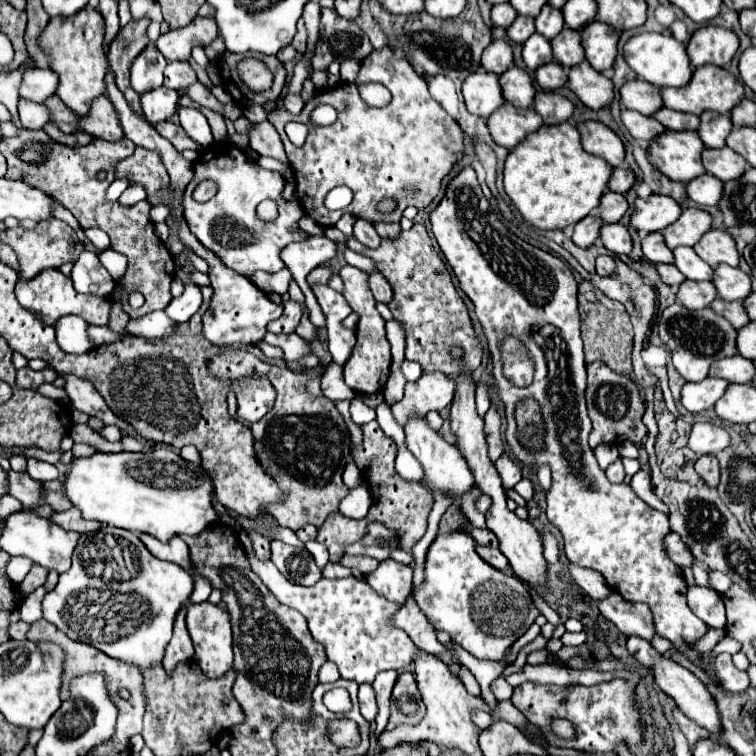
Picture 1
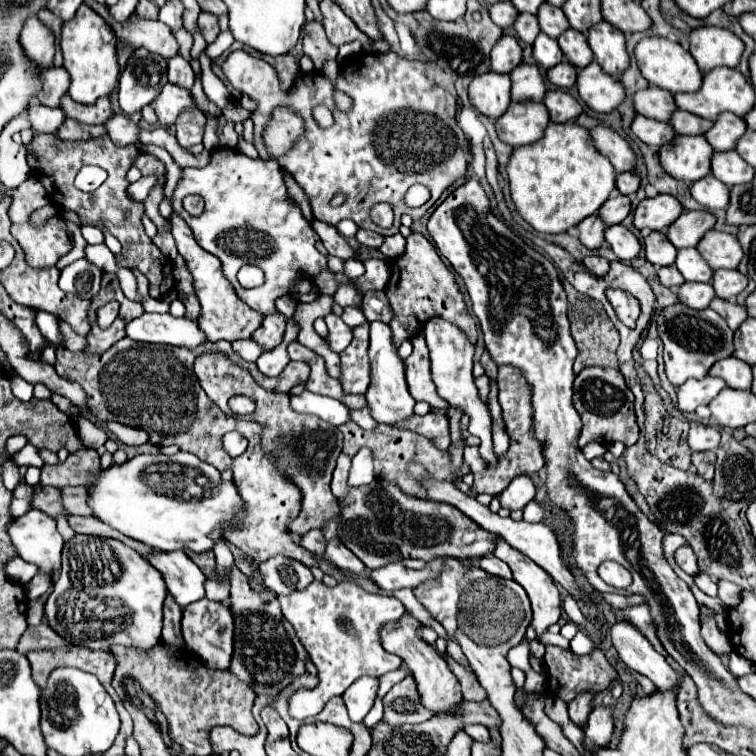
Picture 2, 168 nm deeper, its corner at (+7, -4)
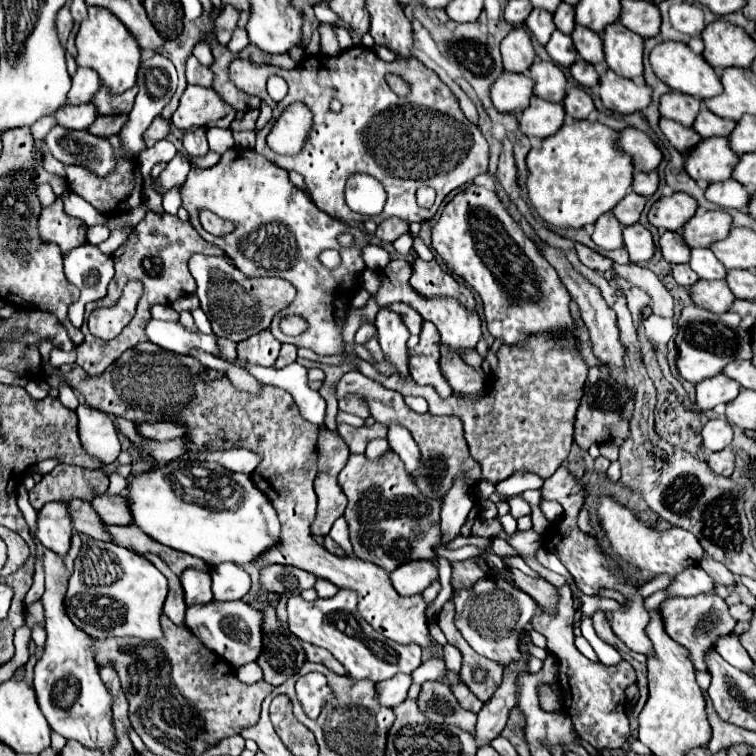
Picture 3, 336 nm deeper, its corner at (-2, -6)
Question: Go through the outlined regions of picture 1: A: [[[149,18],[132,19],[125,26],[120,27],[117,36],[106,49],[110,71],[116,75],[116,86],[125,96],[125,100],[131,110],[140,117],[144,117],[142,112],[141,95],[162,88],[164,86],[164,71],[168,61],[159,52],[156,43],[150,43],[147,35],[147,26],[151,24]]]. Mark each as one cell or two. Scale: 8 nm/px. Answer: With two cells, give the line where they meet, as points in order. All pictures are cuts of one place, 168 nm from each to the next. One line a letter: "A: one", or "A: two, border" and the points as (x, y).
A: two, border (150, 43), (131, 62), (129, 68), (129, 84), (140, 95)

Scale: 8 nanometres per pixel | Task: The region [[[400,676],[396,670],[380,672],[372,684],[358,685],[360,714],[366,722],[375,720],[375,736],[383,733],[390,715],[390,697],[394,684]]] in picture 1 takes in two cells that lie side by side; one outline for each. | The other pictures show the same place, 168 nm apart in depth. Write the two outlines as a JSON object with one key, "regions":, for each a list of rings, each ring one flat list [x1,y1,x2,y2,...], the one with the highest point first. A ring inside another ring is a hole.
{"regions":[[[387,670,380,672,380,674,376,676,374,682,372,682,378,705,378,713,375,717,375,724,377,726,375,726,374,731,376,737,386,730,390,715,390,697,398,676,400,676,400,672,396,670]],[[364,683,358,685,358,701,360,705,360,714,366,722,375,720,378,713,375,689,372,684]]]}

